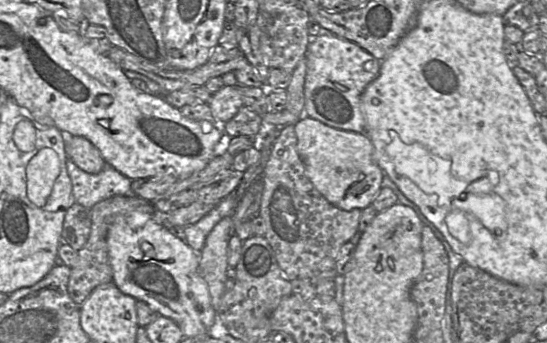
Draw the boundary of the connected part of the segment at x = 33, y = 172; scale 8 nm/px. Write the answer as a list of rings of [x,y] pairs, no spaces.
[[[51,148],[41,149],[26,168],[27,196],[36,207],[43,207],[60,173],[58,155]]]

